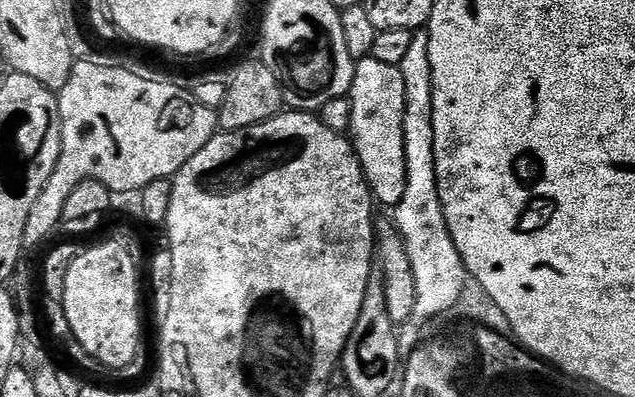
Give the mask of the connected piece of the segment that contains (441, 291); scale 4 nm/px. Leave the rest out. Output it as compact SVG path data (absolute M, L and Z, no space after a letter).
M418 29L413 32L411 50L403 57L400 65L403 73L403 89L405 90L405 116L403 117L403 145L407 153L407 187L399 205L392 208L391 219L397 234L403 237L407 245L407 257L411 257L411 270L415 273L415 309L409 322L400 324L397 340L399 353L407 357L422 342L421 327L428 325L432 319L440 315L449 315L459 301L459 293L463 293L467 282L465 262L455 249L455 241L447 229L447 217L443 213L443 205L439 201L439 185L435 177L435 125L433 124L433 78L431 77L431 57L429 56L429 32Z

